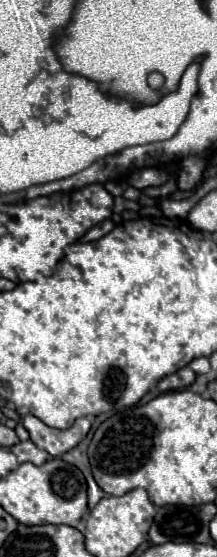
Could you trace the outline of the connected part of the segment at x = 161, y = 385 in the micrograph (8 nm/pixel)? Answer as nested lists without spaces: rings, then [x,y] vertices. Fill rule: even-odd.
[[[184,366],[184,368],[180,368],[178,372],[174,372],[174,374],[166,376],[166,378],[162,378],[162,380],[158,382],[158,390],[160,390],[160,392],[168,392],[168,390],[188,388],[194,380],[196,380],[196,372],[194,372],[192,368],[188,368],[188,366]]]

